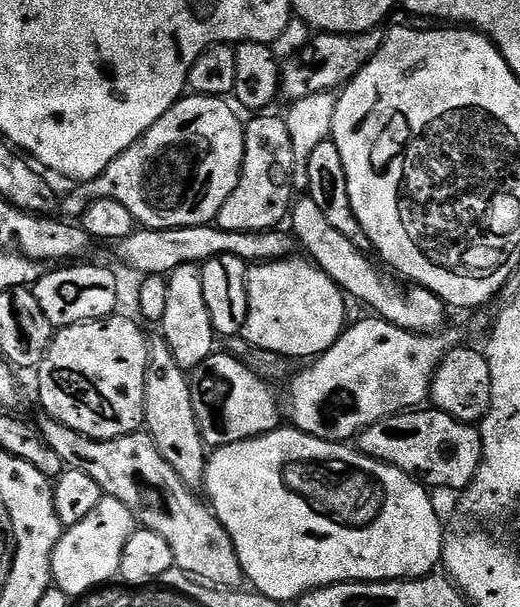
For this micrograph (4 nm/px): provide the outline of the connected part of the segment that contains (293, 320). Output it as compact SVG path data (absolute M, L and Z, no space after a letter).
M292 255L281 261L261 261L247 271L247 322L242 336L283 357L314 359L342 335L349 321L347 304L343 290L312 260Z

